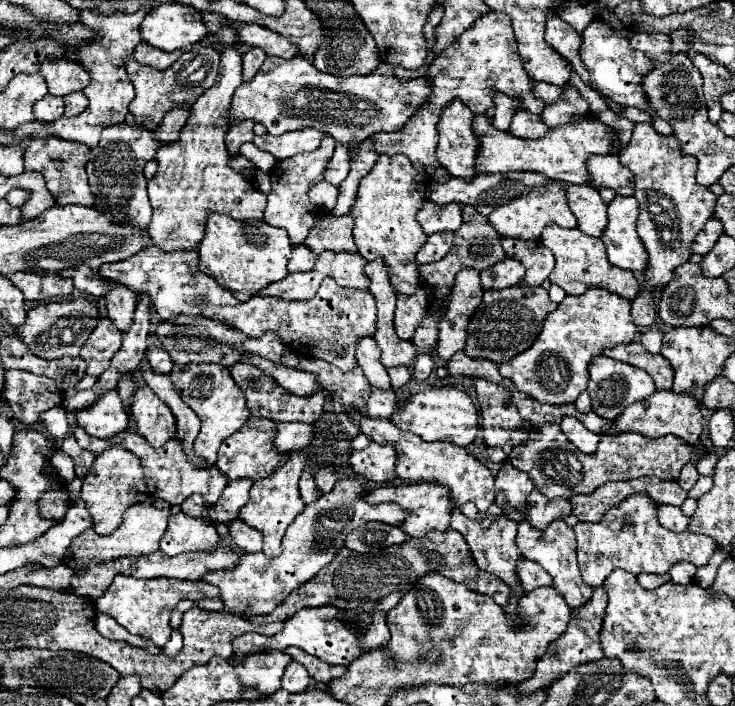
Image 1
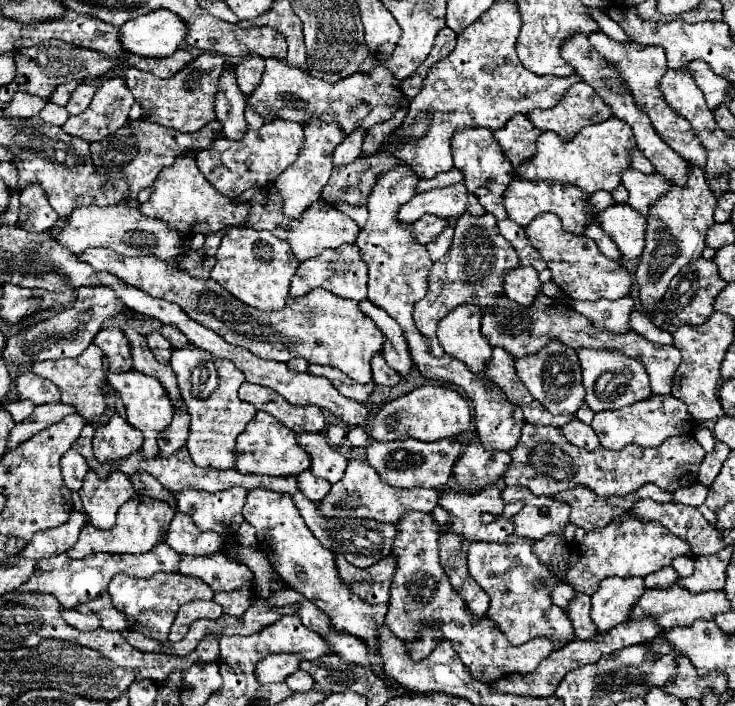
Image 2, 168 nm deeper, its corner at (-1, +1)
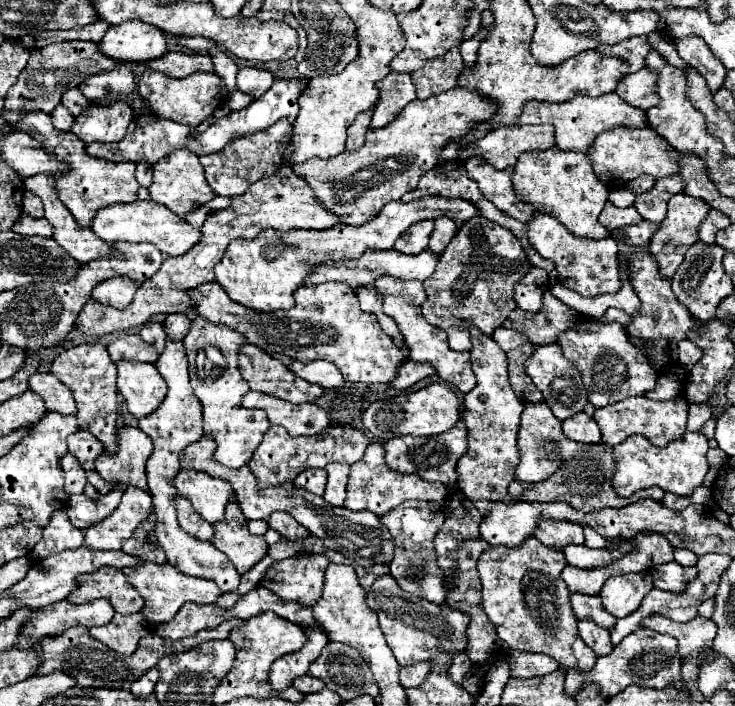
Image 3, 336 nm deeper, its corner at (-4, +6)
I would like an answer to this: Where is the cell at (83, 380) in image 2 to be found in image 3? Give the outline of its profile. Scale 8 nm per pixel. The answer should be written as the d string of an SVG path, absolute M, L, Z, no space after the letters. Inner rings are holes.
M92 342L68 348L52 362L50 372L74 392L74 400L78 406L76 418L80 428L94 434L102 442L104 452L114 454L118 450L118 436L116 436L118 392L116 392L116 366L108 356L106 346L102 346L100 342Z

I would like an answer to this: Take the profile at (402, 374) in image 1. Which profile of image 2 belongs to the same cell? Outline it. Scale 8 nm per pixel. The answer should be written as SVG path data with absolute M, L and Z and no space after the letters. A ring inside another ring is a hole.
M369 299L359 303L361 311L369 315L376 325L385 333L385 347L383 347L383 357L391 369L395 369L401 377L405 377L411 371L411 355L409 347L405 343L405 337L401 333L401 327L383 309L377 305L369 303Z

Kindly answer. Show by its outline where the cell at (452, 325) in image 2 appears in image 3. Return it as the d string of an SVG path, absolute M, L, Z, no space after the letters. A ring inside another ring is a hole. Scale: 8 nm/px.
M474 326L472 330L472 370L476 374L476 388L464 396L464 412L462 418L468 428L468 452L460 458L458 472L458 488L460 492L474 502L474 506L484 514L490 502L514 502L508 486L514 480L516 466L520 462L516 440L520 428L522 402L516 398L506 372L506 354L504 350L486 334L480 334Z

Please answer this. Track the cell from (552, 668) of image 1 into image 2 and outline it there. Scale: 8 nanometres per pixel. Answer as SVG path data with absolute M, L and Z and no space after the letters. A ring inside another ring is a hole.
M607 577L591 597L591 619L597 635L627 621L629 609L645 591L641 577Z

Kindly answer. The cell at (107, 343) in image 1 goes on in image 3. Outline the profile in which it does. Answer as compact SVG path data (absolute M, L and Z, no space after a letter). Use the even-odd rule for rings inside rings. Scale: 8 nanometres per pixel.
M124 334L118 340L108 344L108 354L112 358L112 362L118 360L140 360L140 362L150 362L156 364L158 360L158 352L154 350L154 346L148 346L138 334Z

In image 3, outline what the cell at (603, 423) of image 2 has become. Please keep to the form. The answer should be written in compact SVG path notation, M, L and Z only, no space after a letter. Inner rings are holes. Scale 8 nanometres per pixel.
M644 396L624 398L622 402L616 402L616 404L610 404L610 406L604 406L600 410L596 410L594 420L602 430L602 442L604 444L616 446L616 444L624 442L632 434L642 434L654 446L664 448L668 442L684 438L686 420L688 420L688 404L680 396L676 396L672 400L666 400L666 402L654 402L654 400L648 400Z

